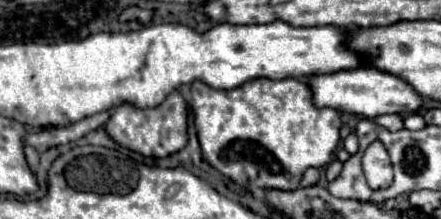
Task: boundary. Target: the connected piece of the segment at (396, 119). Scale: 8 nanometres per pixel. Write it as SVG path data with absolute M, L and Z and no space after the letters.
M380 115L374 119L378 125L382 125L384 129L390 129L390 131L398 131L404 127L402 123L402 115Z

